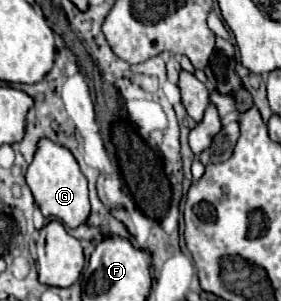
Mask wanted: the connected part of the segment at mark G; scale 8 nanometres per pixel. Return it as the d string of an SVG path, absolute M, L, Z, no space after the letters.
M49 139L39 141L39 149L35 153L33 163L27 169L27 185L41 209L41 213L49 219L61 221L65 227L79 227L89 217L89 195L87 195L87 181L79 171L79 165L73 153Z

